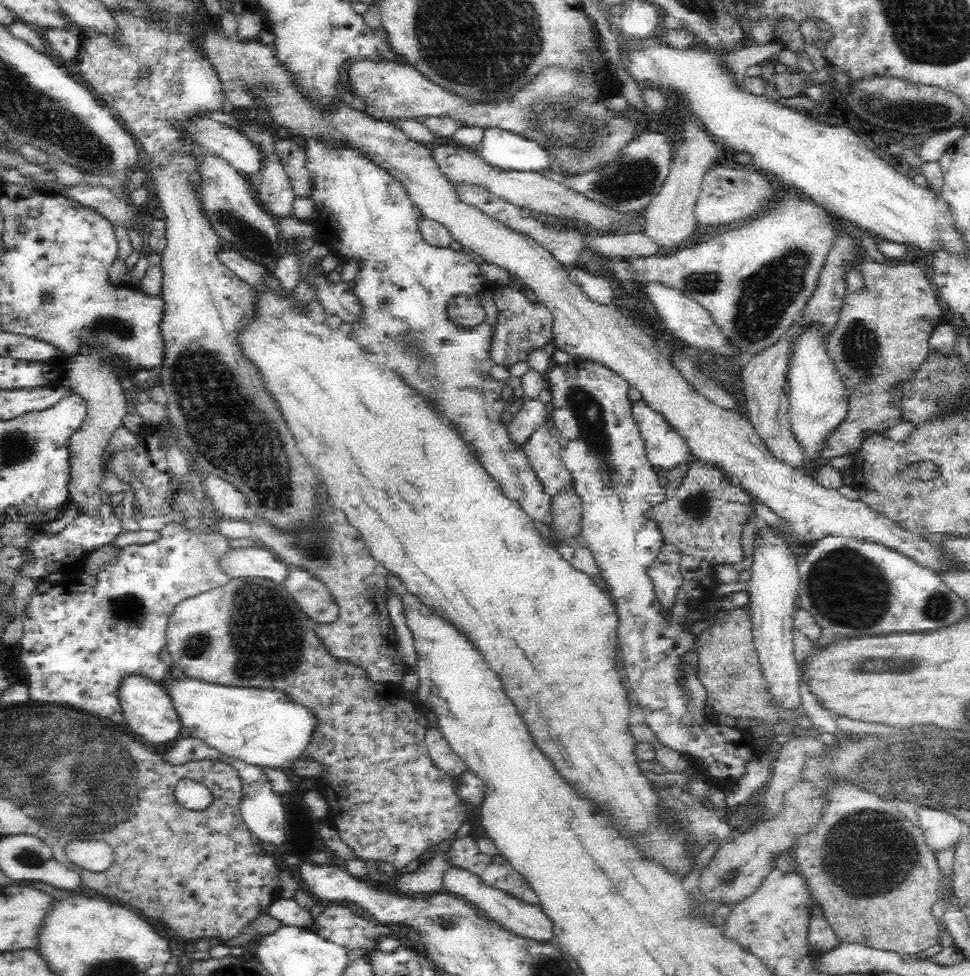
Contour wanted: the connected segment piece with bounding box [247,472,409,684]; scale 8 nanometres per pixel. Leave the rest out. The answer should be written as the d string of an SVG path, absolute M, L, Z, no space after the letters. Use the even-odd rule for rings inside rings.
M315 472L311 482L314 484L314 514L310 518L300 520L296 526L282 528L257 514L247 520L253 530L253 539L257 546L268 549L280 562L301 567L326 585L338 605L337 618L334 621L313 622L310 627L334 656L351 660L363 668L374 682L400 683L409 666L397 649L394 625L386 609L386 576L389 572L370 556L364 539L347 521L345 514L329 503L323 482L322 476Z

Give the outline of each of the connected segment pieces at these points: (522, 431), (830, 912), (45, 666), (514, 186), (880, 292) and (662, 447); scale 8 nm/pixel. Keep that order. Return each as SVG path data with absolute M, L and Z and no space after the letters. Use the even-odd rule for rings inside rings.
M525 398L524 405L517 414L514 414L509 424L511 437L516 442L523 444L524 440L528 440L528 436L536 432L536 429L540 428L548 417L551 417L549 405L543 404L539 398Z
M846 785L844 788L836 789L829 799L830 802L827 808L828 814L826 814L826 818L822 820L820 828L816 828L810 836L804 836L802 840L798 842L795 858L796 862L800 864L800 874L805 879L809 895L812 896L814 902L823 910L825 919L831 924L836 934L843 938L843 942L860 943L876 948L876 950L896 952L902 956L916 956L920 952L928 950L930 946L937 944L943 928L940 924L940 920L936 920L932 917L931 908L934 906L934 903L936 903L934 895L937 884L941 878L940 866L937 862L937 856L926 845L924 836L921 834L918 826L912 824L906 816L894 808L892 804L882 802L882 800L876 798L876 795L866 793L866 791L860 791L860 789L852 787L852 785Z
M174 523L167 524L160 534L160 540L156 542L121 548L118 558L96 575L97 585L94 587L76 581L58 582L47 593L33 592L27 608L29 617L23 620L21 646L10 648L10 657L5 663L8 665L16 661L26 669L25 683L31 702L70 704L80 712L92 712L104 718L112 714L120 716L119 692L126 680L138 678L158 684L169 675L159 653L165 646L165 630L171 612L182 600L228 582L229 578L216 568L214 560L229 545L223 536L188 532L183 525Z
M455 144L438 147L430 146L430 159L436 163L438 171L454 186L468 185L480 189L498 200L502 200L502 202L512 204L513 207L526 208L535 216L566 216L571 220L585 223L588 229L591 226L593 231L597 228L603 234L608 232L612 226L618 226L618 222L626 222L625 213L612 213L612 211L590 202L568 185L555 182L546 177L546 173L504 170L498 166L488 164L476 153L459 148Z
M866 254L861 258L859 271L863 274L867 289L864 292L849 292L846 304L842 309L838 324L825 346L837 378L846 389L849 412L844 422L837 428L833 437L827 442L823 452L824 458L838 458L838 456L855 456L860 450L862 442L874 434L884 432L892 426L898 426L906 421L904 417L903 384L912 380L920 368L928 362L930 356L929 339L934 328L943 322L943 305L937 300L932 290L933 285L927 276L916 265L902 262L891 265L888 261L871 257Z
M644 402L632 403L631 414L638 425L639 433L644 443L646 458L654 470L672 470L683 461L688 462L689 466L692 462L698 461L688 454L688 447L686 447L682 437L672 430L672 427L662 419L662 416L647 408Z

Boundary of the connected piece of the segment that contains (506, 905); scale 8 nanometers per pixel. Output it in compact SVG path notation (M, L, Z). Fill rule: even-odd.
M448 867L446 869L442 891L456 894L474 907L484 910L490 919L500 923L504 930L510 931L512 934L539 943L546 942L546 940L553 942L554 923L539 904L528 904L523 900L508 895L506 892L489 888L480 881L478 876L462 868Z

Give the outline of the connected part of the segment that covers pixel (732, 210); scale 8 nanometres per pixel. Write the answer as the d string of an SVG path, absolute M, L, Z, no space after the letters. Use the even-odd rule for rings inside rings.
M717 166L704 175L700 192L694 200L692 210L690 210L692 220L694 220L694 228L718 227L719 224L729 224L755 214L766 202L772 200L772 196L775 194L772 189L774 186L767 175L763 175L763 172L751 167L737 170Z

